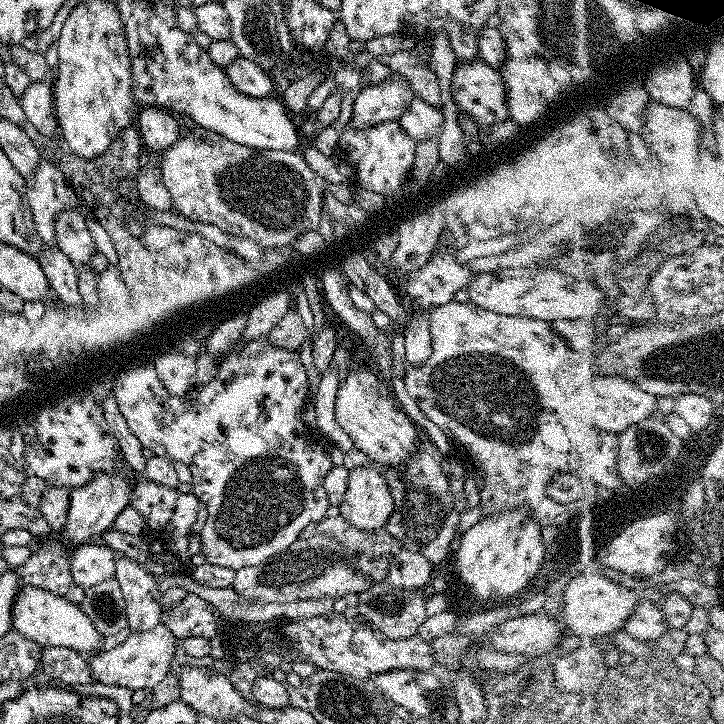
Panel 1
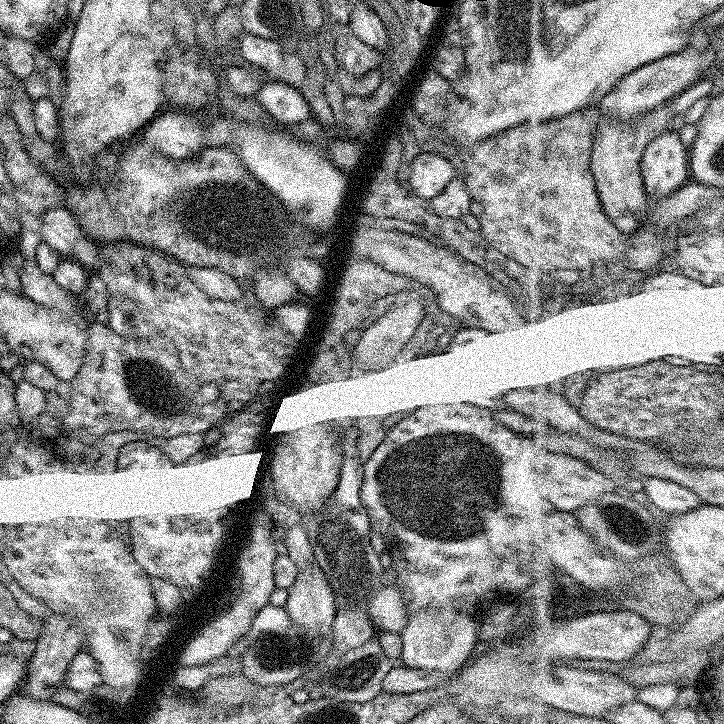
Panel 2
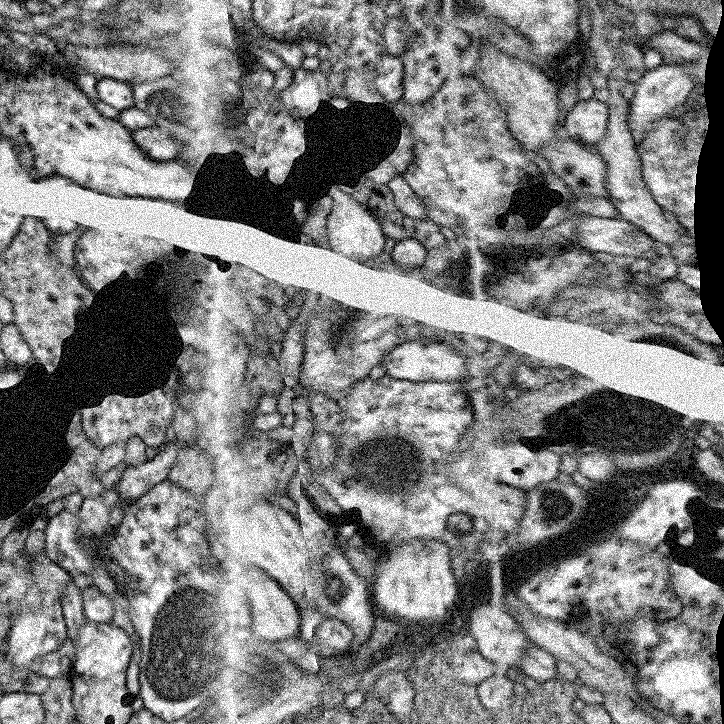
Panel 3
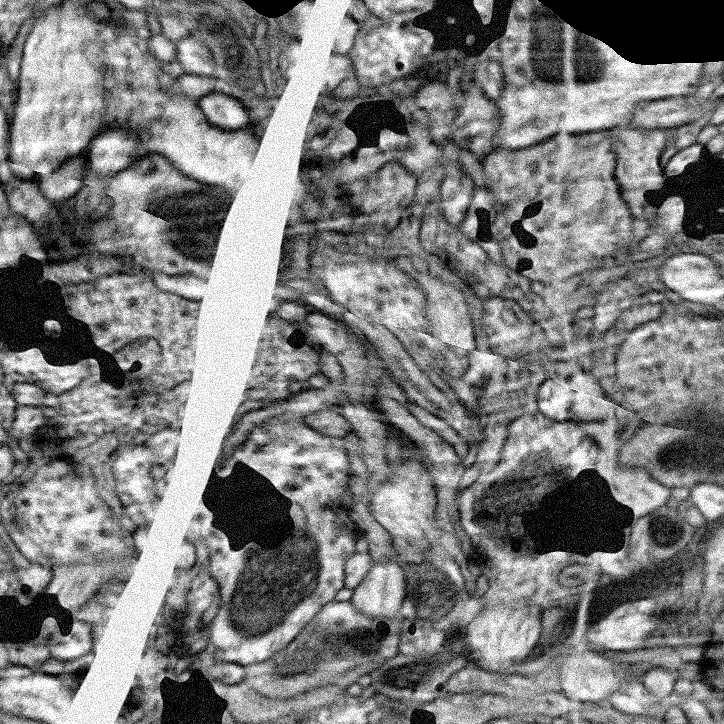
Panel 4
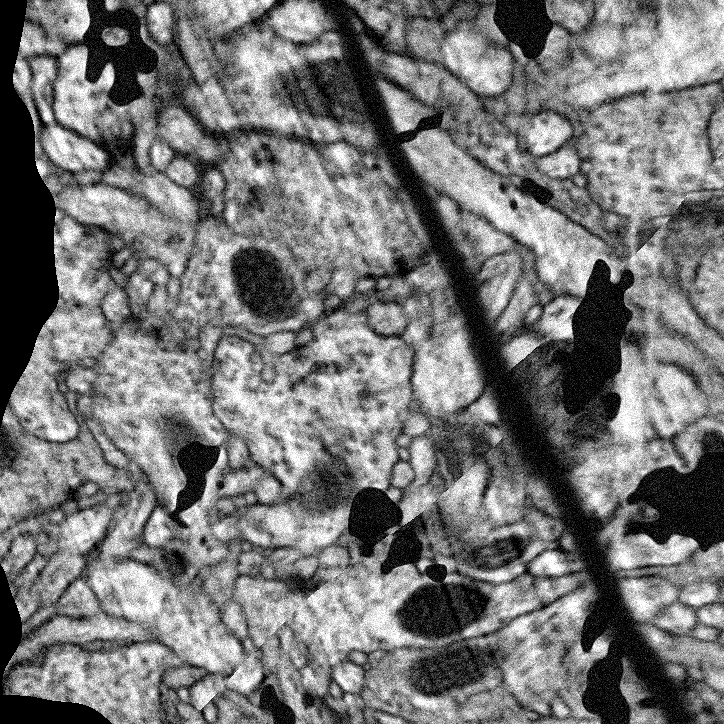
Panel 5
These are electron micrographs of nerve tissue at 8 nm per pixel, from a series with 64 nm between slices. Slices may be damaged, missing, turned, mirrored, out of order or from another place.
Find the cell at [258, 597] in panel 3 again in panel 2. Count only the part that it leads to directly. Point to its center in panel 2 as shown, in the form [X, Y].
[311, 603]

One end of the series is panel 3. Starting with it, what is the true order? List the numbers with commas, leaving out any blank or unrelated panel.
3, 1, 4, 2, 5

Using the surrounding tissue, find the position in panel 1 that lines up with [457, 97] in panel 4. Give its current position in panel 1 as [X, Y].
[449, 58]

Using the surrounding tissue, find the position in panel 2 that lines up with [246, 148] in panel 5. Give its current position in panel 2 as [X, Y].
[127, 262]

